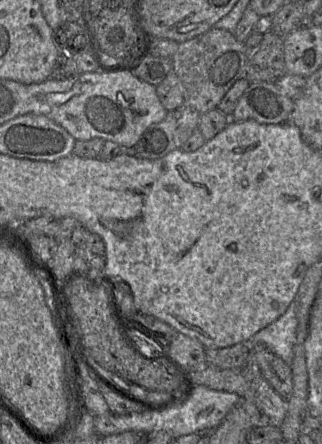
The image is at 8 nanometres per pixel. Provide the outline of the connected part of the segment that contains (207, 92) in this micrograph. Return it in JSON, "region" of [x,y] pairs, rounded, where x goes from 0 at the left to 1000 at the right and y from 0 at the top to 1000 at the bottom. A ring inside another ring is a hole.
{"region":[[[655,63],[643,72],[556,97],[534,131],[537,160],[565,189],[571,232],[624,259],[674,243],[720,191],[761,176],[767,126],[761,99],[699,65]]]}

